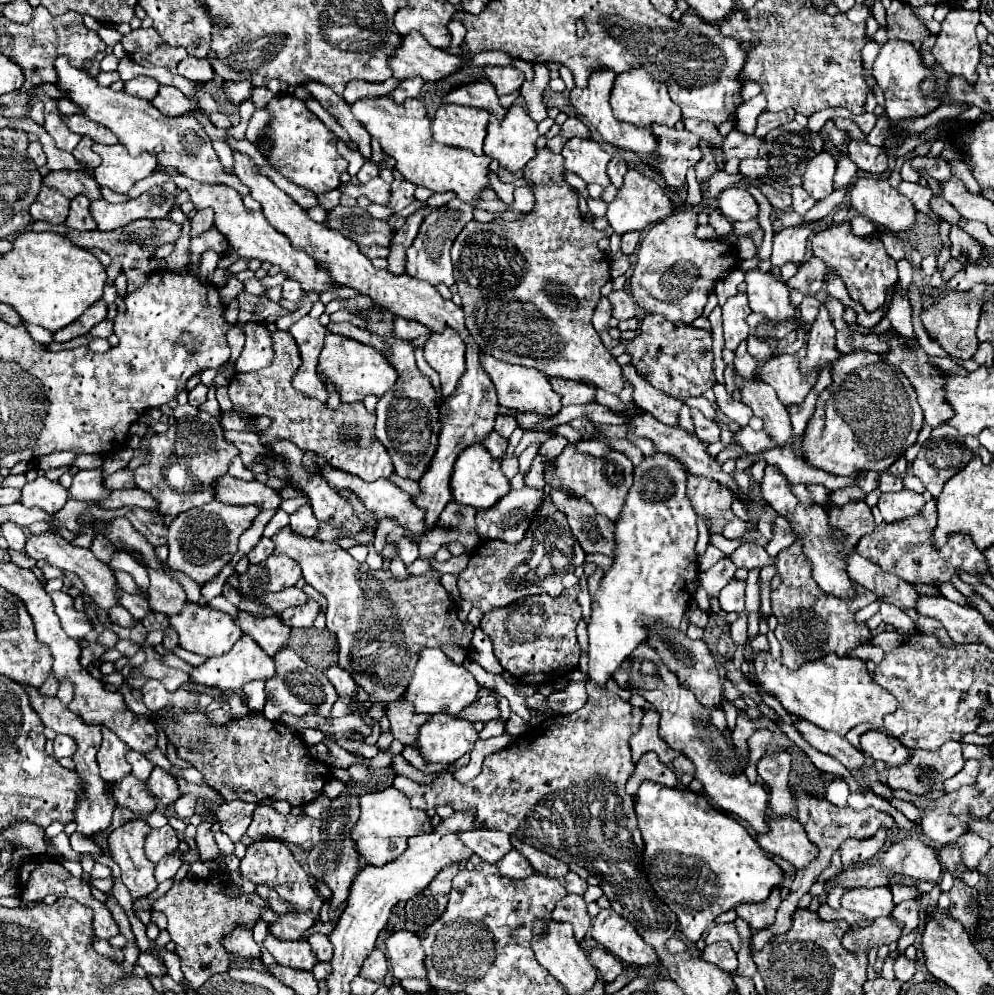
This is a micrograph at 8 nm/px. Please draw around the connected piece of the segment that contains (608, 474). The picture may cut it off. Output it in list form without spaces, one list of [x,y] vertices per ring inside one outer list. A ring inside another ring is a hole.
[[[567,444],[557,458],[547,462],[545,482],[549,488],[585,498],[599,514],[605,514],[611,522],[617,522],[617,514],[621,514],[621,506],[625,504],[625,494],[629,494],[629,486],[633,486],[633,464],[617,450],[609,452],[605,458],[595,458],[577,452],[573,444]]]

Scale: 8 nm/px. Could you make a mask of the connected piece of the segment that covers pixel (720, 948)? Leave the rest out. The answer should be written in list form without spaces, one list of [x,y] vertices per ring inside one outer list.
[[[715,942],[711,946],[705,946],[703,956],[707,958],[707,962],[713,962],[725,972],[733,972],[737,968],[737,956],[729,942]]]

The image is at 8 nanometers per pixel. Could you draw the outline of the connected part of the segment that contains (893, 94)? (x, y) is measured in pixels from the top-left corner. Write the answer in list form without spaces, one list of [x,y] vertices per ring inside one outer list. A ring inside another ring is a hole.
[[[887,40],[881,50],[879,56],[873,64],[873,76],[877,80],[877,84],[881,86],[883,94],[885,94],[885,112],[889,116],[889,120],[901,120],[901,118],[917,118],[917,116],[925,116],[929,112],[933,112],[939,106],[937,100],[937,92],[933,92],[931,98],[925,98],[919,90],[919,84],[925,76],[929,76],[929,68],[923,66],[919,52],[913,48],[913,44],[905,42],[905,40]]]

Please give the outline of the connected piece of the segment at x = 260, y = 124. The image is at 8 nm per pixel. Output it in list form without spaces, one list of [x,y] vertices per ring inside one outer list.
[[[265,108],[255,110],[255,114],[251,116],[249,120],[249,126],[247,126],[247,140],[249,142],[257,142],[259,138],[259,132],[265,128],[267,120],[271,119],[271,115]]]

